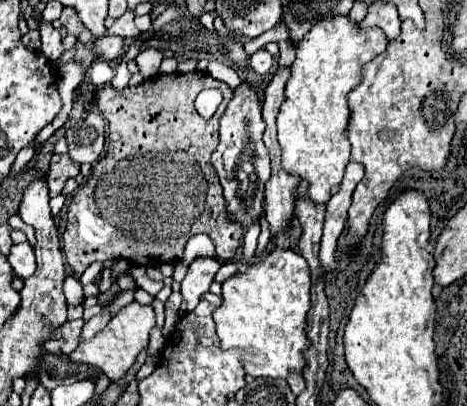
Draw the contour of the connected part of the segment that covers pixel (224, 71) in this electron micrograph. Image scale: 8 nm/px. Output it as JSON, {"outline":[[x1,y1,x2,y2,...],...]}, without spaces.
{"outline":[[211,60,208,64,206,72,207,74,211,74,215,80,221,80,221,82,229,84,231,88,233,88,233,86,237,86,237,82,239,82,237,72,235,72,231,66,223,64,221,60]]}

